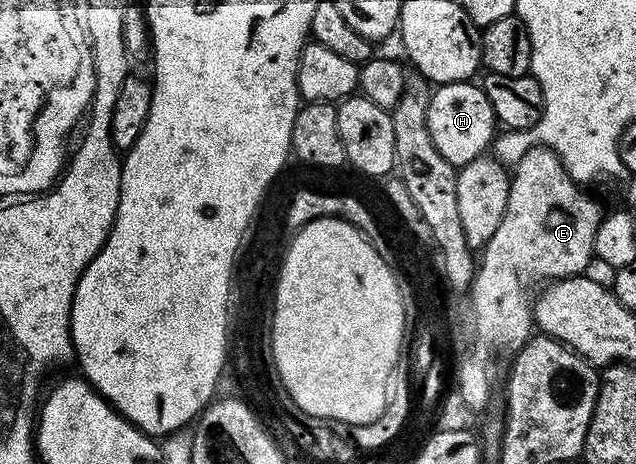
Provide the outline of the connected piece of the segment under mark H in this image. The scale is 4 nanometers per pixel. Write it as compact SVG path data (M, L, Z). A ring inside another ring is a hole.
M471 79L440 85L432 92L427 125L433 146L449 164L456 167L468 165L473 163L473 159L484 156L492 148L497 136L493 107L485 95L482 84Z

